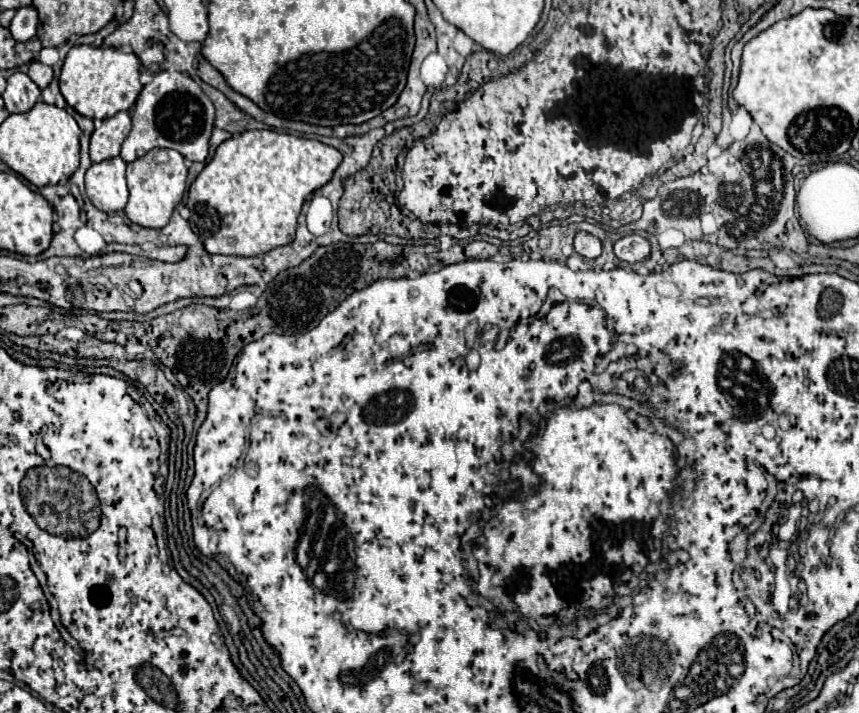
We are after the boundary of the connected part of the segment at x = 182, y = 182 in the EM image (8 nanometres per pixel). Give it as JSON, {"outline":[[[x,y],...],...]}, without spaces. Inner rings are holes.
{"outline":[[[151,149],[149,153],[127,163],[127,187],[129,201],[125,205],[125,215],[141,227],[163,229],[187,187],[185,157],[175,149]]]}

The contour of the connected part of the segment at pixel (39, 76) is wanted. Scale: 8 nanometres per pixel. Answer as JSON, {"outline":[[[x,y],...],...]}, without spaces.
{"outline":[[[33,61],[33,63],[29,65],[27,75],[37,83],[39,89],[45,89],[45,87],[51,83],[51,79],[53,79],[53,69],[47,67],[47,65],[43,65],[41,61]]]}

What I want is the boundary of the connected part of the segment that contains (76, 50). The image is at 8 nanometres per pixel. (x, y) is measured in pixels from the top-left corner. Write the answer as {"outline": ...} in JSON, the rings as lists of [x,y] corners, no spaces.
{"outline":[[[77,45],[71,47],[61,69],[61,95],[77,113],[89,119],[109,119],[135,105],[143,87],[139,83],[139,73],[141,61],[135,53],[123,53],[121,49],[111,47]]]}

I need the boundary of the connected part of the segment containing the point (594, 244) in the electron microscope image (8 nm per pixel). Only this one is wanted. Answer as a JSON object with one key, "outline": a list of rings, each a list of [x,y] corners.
{"outline":[[[579,231],[575,235],[575,241],[573,241],[573,247],[579,255],[583,255],[585,259],[597,259],[601,255],[601,241],[585,231]]]}

